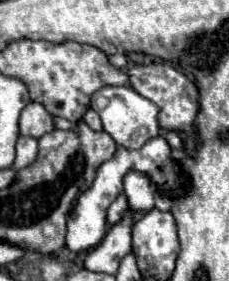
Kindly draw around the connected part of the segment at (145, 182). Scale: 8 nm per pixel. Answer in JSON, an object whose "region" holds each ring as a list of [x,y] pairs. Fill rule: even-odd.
{"region":[[[131,169],[125,175],[125,193],[129,199],[129,207],[133,211],[149,211],[155,207],[153,195],[157,191],[157,185],[151,181],[149,175]]]}

